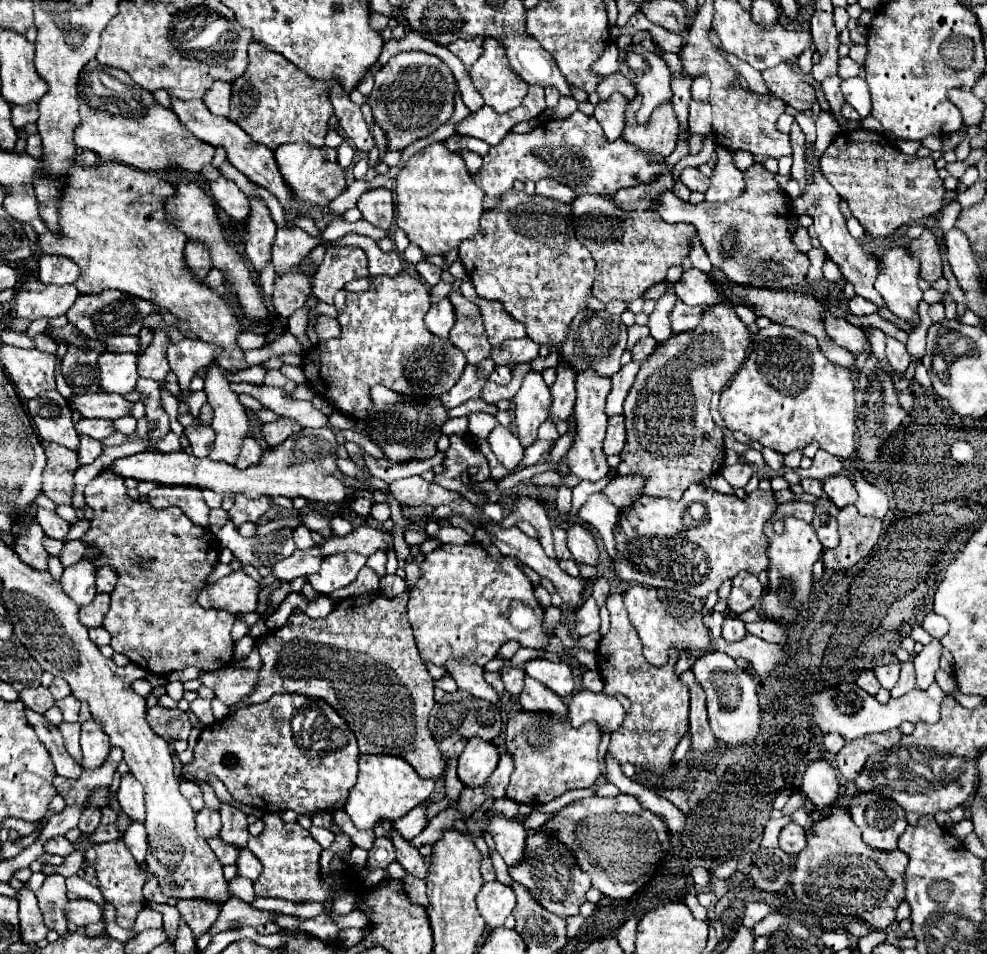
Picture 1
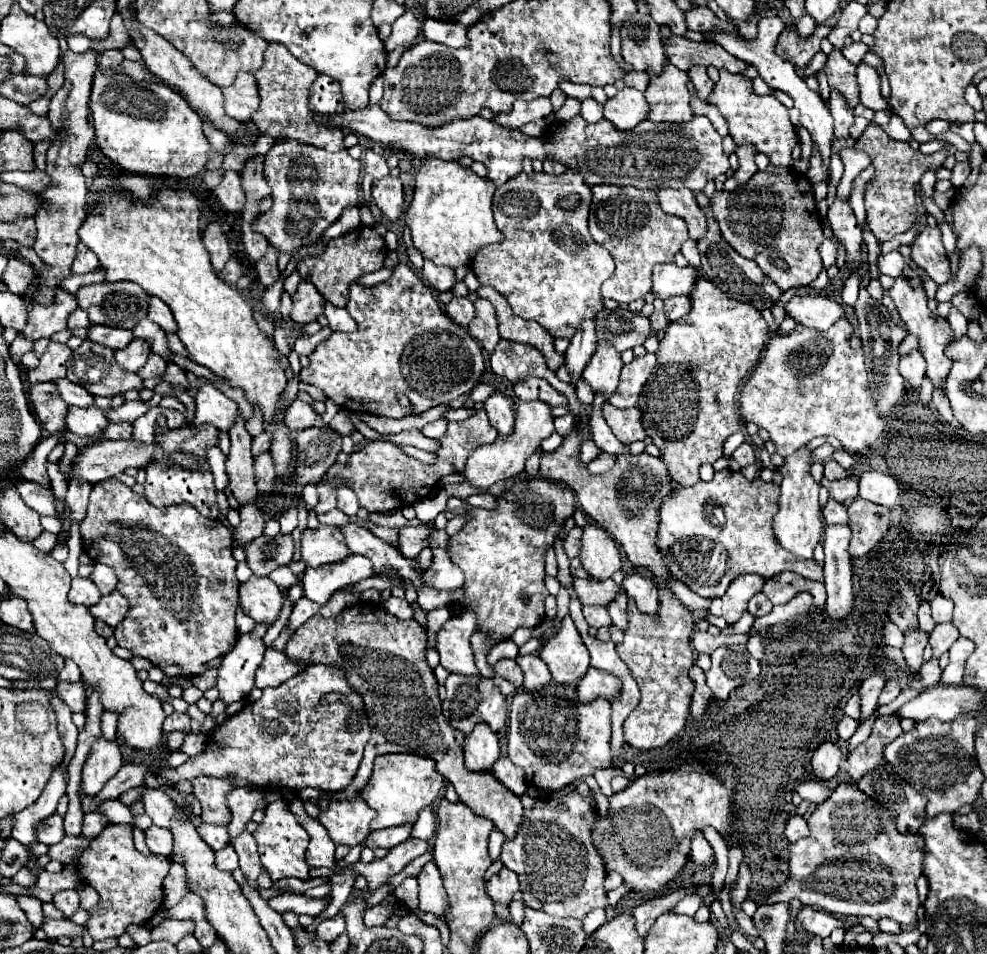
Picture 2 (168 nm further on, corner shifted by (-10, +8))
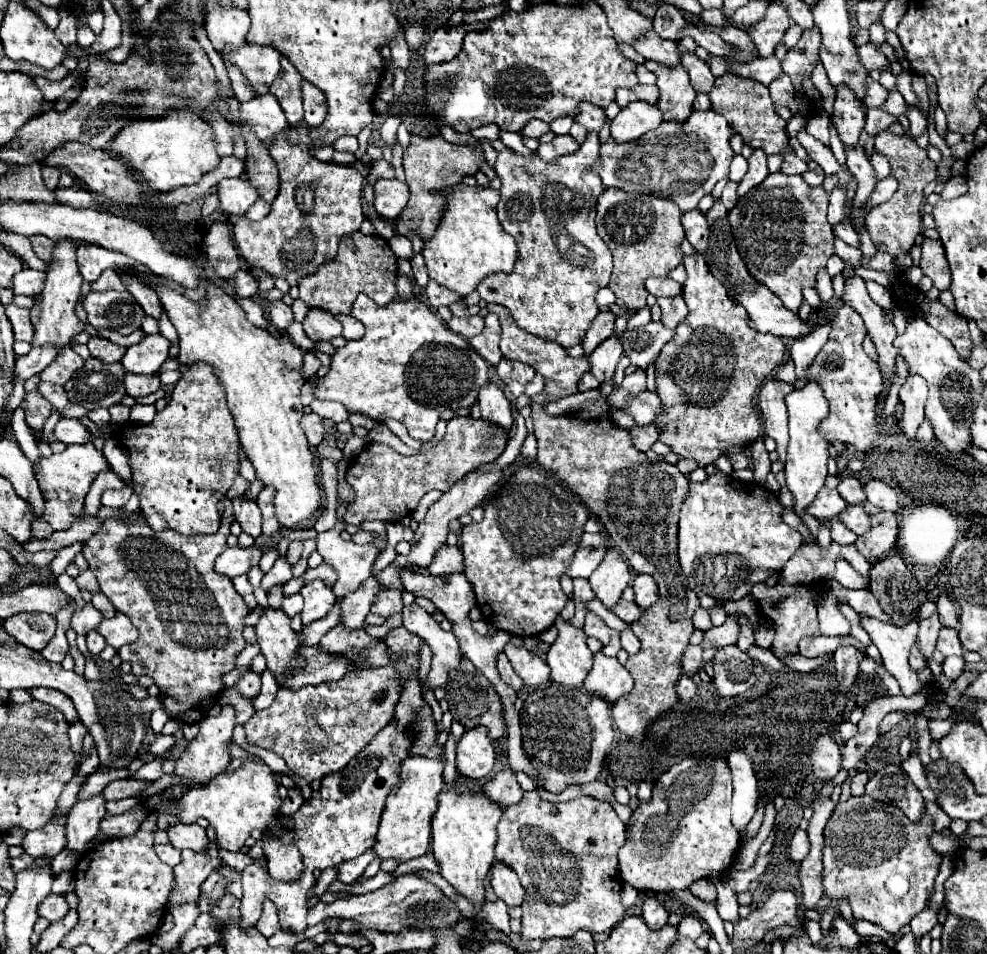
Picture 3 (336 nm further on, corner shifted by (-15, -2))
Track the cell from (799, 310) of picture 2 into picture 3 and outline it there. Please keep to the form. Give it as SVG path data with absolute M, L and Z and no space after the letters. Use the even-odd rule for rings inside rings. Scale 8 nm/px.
M757 285L755 289L733 287L733 291L733 299L747 309L751 327L755 327L761 333L801 339L815 329L815 325L803 321L799 313L787 311L787 307L783 307L783 301L765 285Z

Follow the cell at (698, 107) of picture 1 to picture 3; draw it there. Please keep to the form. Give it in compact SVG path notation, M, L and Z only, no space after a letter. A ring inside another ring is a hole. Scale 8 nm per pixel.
M683 53L681 57L681 65L687 69L687 73L691 75L691 87L697 91L697 93L709 93L713 83L715 83L715 77L709 69L709 65L705 61L701 61L695 53Z

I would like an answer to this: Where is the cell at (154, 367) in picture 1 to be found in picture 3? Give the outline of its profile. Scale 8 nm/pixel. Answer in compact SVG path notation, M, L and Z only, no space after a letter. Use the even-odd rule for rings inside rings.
M127 373L125 375L125 387L131 397L145 397L149 393L155 393L161 387L159 375L135 375Z

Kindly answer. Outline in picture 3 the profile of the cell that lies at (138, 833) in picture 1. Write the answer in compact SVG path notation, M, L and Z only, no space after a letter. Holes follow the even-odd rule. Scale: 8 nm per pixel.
M171 843L155 845L155 853L157 853L157 857L159 857L163 863L167 863L169 867L179 865L179 861L181 861L181 851L175 849Z

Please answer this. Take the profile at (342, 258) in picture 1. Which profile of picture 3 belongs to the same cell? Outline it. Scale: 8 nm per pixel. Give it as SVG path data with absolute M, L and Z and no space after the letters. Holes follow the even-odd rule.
M355 231L339 241L339 255L335 255L335 259L323 263L323 267L319 267L315 275L307 275L307 279L299 281L299 297L309 307L319 307L333 315L339 313L347 315L359 293L369 295L377 305L391 303L397 297L395 279L397 279L397 257L389 249L387 241L377 235L367 237L361 231Z

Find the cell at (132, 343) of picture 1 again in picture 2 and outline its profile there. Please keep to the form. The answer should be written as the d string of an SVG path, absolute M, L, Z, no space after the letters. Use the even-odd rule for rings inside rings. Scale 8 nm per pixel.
M90 325L88 339L116 351L116 349L126 347L134 339L134 335L132 335L132 331L124 331L124 329L112 329L106 325Z

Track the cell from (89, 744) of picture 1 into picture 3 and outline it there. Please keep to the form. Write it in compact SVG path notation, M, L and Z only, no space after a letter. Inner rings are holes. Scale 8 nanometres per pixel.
M97 793L89 799L77 801L67 815L67 847L83 853L87 849L87 841L91 841L99 833L99 821L107 813L107 799L103 793Z

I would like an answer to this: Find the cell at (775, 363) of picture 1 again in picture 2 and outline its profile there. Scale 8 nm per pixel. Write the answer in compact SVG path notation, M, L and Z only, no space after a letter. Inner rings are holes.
M842 317L826 333L798 325L794 333L770 339L766 355L740 391L740 411L746 421L770 433L778 455L788 457L820 435L836 437L848 453L852 441L880 437L880 413L870 397L864 351L848 345L852 333L850 321Z

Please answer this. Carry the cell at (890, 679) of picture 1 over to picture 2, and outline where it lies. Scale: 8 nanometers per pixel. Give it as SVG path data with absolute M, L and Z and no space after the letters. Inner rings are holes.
M888 679L886 681L886 687L884 687L884 691L882 691L882 695L880 695L880 705L888 705L888 703L892 703L898 695L900 695L900 683L896 681L896 679Z

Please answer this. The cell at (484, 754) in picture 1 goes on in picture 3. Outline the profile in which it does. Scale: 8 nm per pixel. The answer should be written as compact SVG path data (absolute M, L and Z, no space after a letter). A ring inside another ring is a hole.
M485 727L465 731L457 743L457 771L469 779L483 779L495 767L497 755L495 745L487 735Z

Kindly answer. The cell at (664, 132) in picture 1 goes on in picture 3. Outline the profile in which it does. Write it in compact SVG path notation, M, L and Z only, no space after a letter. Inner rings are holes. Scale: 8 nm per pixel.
M645 61L645 67L657 75L657 87L661 91L657 107L663 111L665 121L683 123L683 119L691 115L695 99L695 91L689 85L687 71L683 67L671 69L655 61Z

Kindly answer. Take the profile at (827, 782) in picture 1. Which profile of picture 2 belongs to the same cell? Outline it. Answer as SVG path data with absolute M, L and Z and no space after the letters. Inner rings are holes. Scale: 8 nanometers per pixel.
M826 741L826 743L822 743L814 751L814 755L812 755L812 769L814 769L818 779L828 781L828 779L832 779L838 773L840 761L842 761L840 747L836 747L834 743Z

